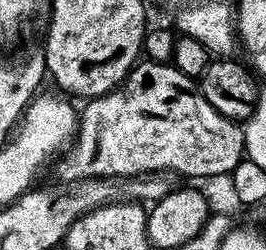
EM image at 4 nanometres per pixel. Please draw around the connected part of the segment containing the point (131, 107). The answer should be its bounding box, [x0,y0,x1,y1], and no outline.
[58,60,244,183]

